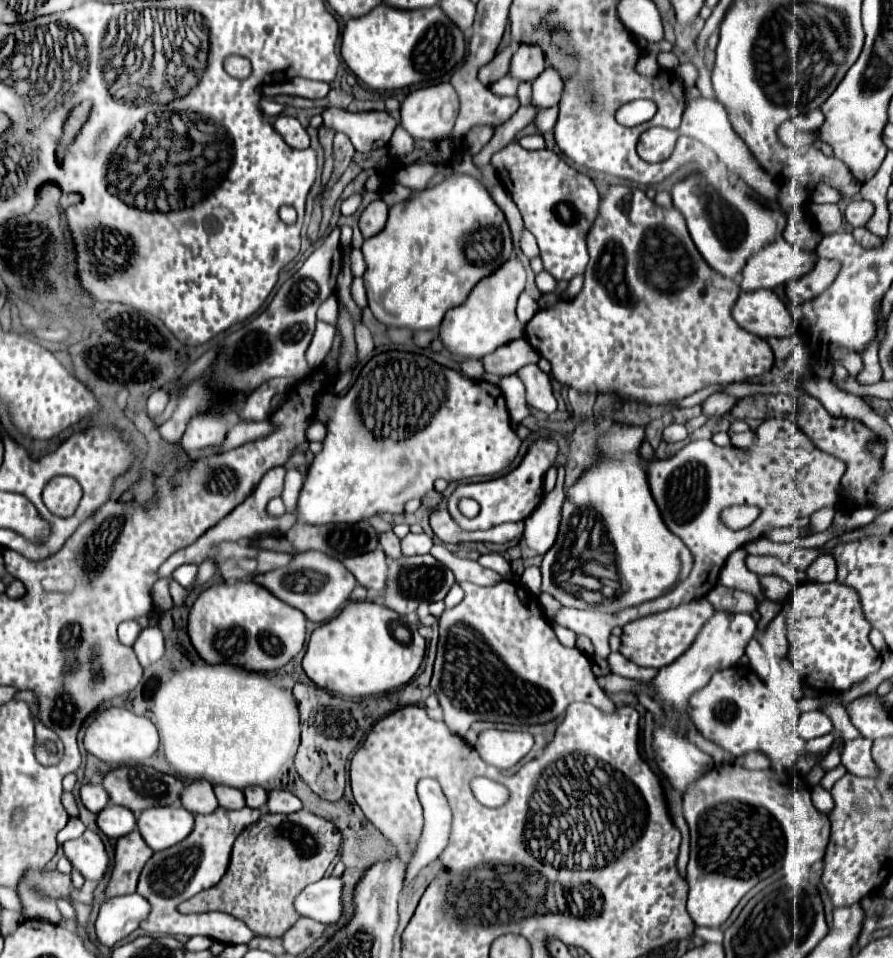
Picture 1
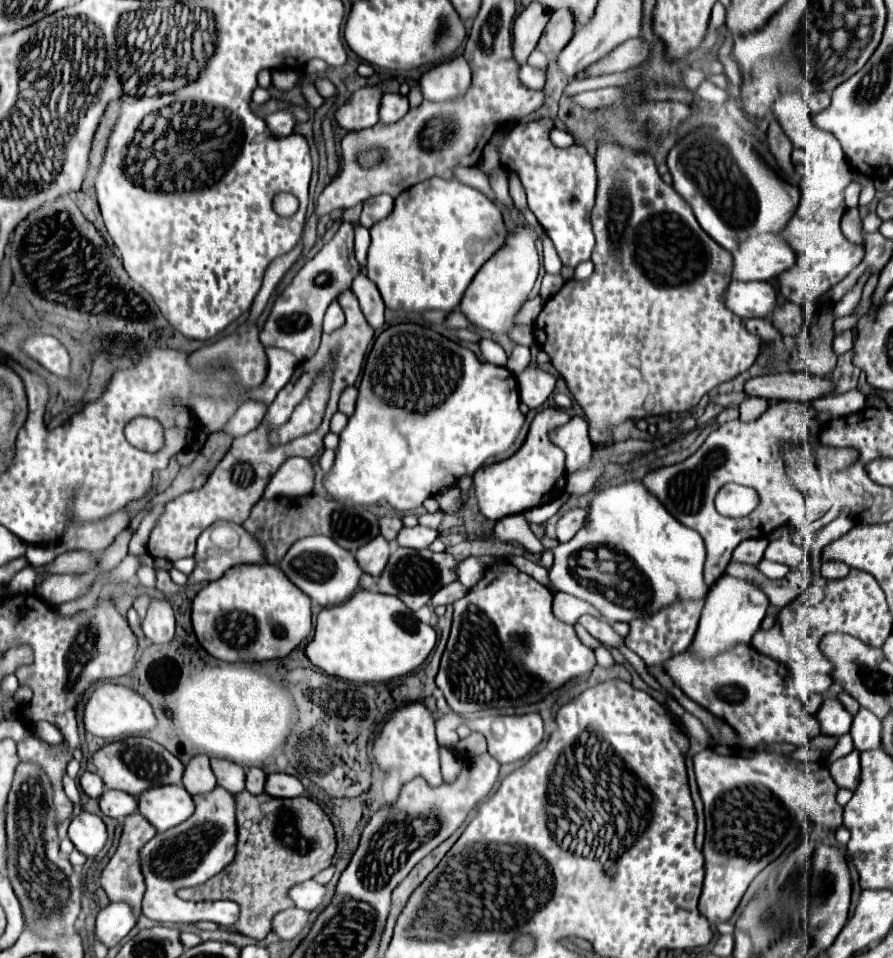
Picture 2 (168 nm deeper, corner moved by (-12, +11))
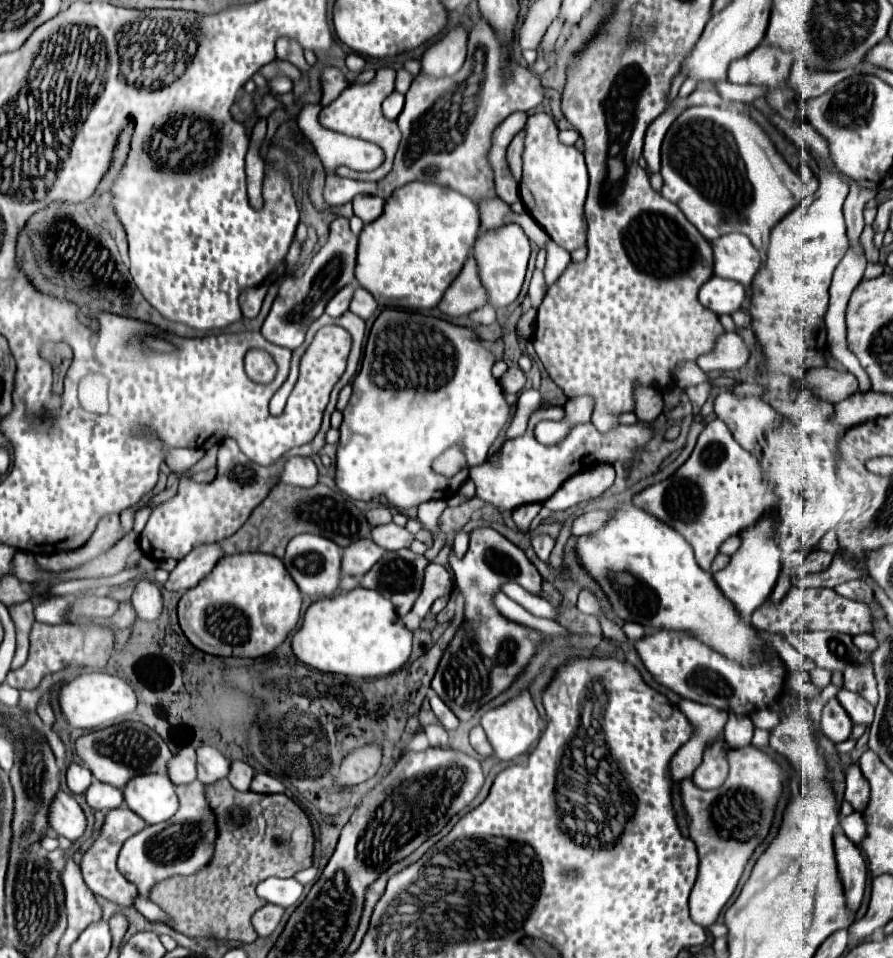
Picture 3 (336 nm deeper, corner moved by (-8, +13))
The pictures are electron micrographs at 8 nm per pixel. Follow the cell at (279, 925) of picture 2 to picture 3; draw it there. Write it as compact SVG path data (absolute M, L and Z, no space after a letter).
M266 905L264 909L258 909L256 915L252 917L258 937L268 937L268 935L272 935L274 929L278 927L282 915L284 915L284 909L278 907L278 905Z

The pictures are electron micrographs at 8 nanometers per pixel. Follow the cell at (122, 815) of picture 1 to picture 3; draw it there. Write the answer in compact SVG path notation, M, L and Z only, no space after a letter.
M94 779L86 791L86 801L94 811L108 813L108 811L124 805L124 795L120 789L116 789L116 787L112 789L112 785L106 785L106 783L100 783Z

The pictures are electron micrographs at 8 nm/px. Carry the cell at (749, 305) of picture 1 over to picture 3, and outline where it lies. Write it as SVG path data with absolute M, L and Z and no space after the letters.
M714 275L702 285L698 299L704 307L712 309L716 315L724 313L732 315L746 303L746 287L732 279L722 279Z

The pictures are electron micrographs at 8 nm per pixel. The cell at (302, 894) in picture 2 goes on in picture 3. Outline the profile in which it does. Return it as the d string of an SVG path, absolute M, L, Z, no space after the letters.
M270 877L256 887L256 893L262 899L266 899L268 903L274 903L280 907L290 907L300 901L300 897L304 893L304 885L298 883L294 877L292 879Z

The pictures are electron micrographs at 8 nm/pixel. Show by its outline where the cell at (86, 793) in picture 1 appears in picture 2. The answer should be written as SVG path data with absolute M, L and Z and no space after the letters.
M86 771L86 773L82 773L82 777L80 777L80 787L82 787L82 791L88 795L88 797L100 797L102 795L102 791L104 791L104 783L102 783L102 779L96 775L96 773L90 773L90 771Z

